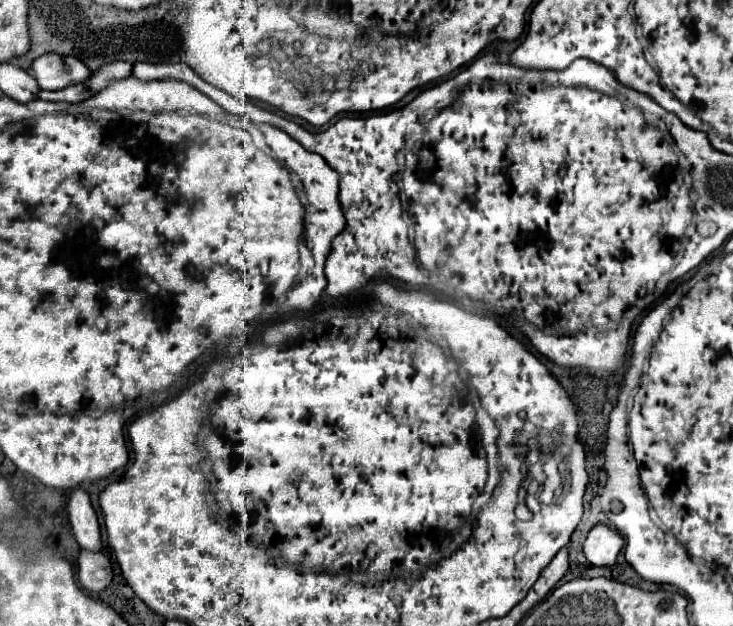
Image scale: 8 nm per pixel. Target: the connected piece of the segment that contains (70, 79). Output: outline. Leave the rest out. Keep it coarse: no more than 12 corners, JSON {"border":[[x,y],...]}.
{"border":[[46,54],[32,62],[44,90],[84,82],[92,72],[70,56]]}

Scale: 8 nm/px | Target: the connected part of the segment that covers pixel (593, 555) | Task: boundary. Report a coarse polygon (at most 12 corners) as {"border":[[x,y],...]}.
{"border":[[596,524],[584,542],[594,566],[612,566],[624,538]]}

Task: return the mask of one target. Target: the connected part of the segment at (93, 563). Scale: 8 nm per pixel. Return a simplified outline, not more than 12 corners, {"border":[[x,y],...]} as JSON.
{"border":[[82,550],[78,578],[84,590],[102,592],[112,582],[112,562]]}

